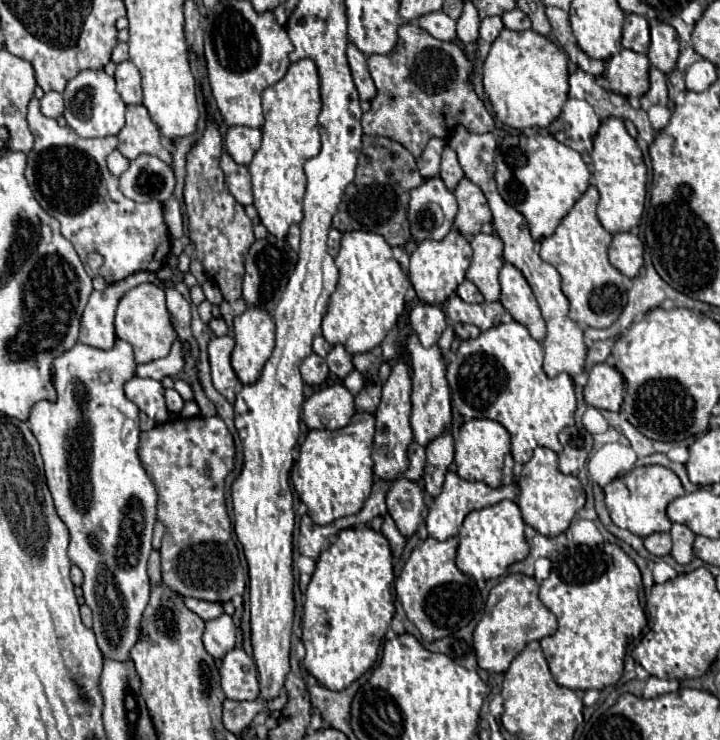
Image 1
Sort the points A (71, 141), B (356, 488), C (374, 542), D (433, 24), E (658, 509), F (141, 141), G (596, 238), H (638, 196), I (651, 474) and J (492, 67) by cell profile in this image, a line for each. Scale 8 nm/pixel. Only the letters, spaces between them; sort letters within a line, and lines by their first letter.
A
B
C
D
E I
F
G
H
J

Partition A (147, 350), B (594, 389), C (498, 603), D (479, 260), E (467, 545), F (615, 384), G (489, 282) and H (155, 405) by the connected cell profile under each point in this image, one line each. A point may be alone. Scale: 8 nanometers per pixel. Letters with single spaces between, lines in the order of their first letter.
A
B F
C
D G
E
H

